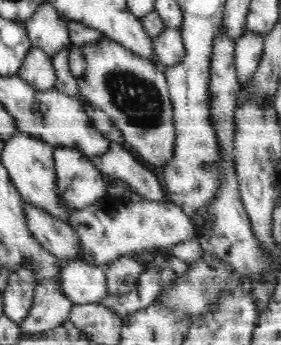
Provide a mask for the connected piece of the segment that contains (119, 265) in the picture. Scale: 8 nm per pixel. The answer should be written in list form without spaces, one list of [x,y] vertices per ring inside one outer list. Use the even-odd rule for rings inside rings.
[[[120,256],[116,261],[104,265],[108,294],[124,295],[135,288],[144,266],[131,256]]]

